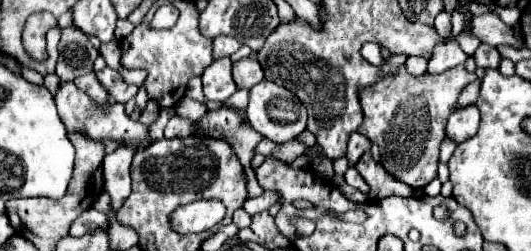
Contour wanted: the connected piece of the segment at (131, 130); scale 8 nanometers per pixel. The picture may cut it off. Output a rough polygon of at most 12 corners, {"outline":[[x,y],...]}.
{"outline":[[73,82],[55,92],[69,132],[83,132],[115,150],[149,144],[147,126],[125,104],[97,108]]}

